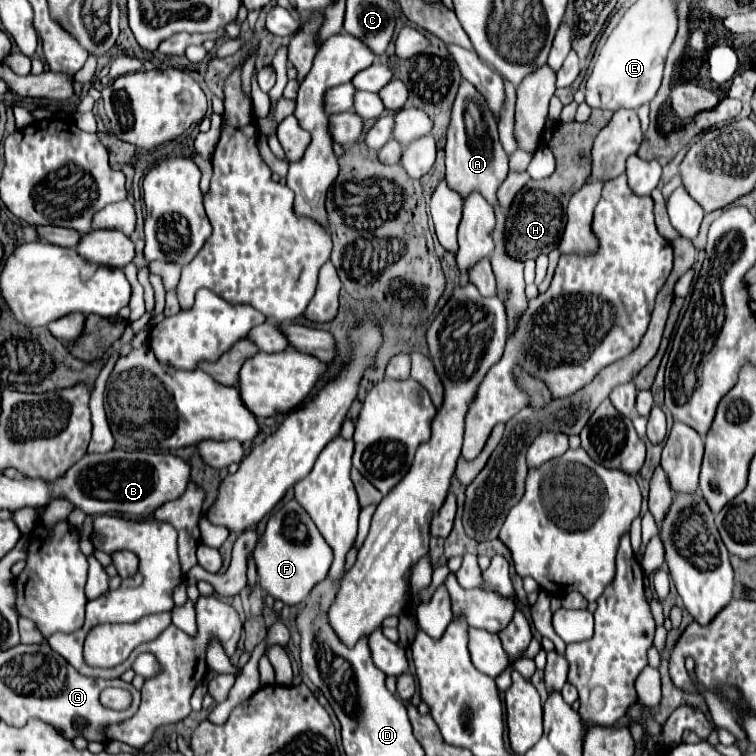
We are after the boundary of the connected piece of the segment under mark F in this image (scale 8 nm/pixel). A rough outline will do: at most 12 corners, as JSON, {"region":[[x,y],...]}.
{"region":[[291,499],[253,551],[259,585],[299,605],[333,549]]}

